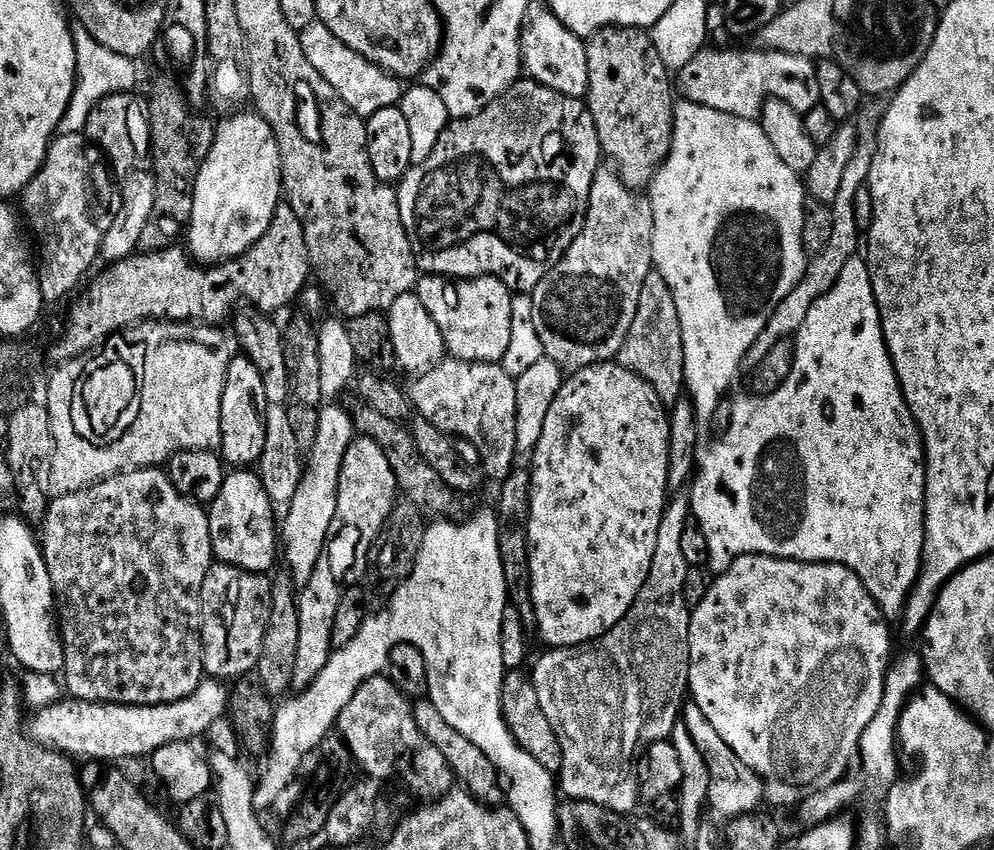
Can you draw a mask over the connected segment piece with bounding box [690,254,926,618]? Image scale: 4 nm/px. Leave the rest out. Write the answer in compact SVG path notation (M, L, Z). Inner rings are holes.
M857 254L852 256L850 262L846 262L846 267L842 270L838 282L834 282L832 289L826 294L822 294L818 298L818 302L814 302L814 306L810 306L810 314L806 314L806 322L802 322L802 330L796 333L794 343L796 345L796 361L792 367L792 373L788 375L788 379L772 392L767 394L747 394L748 396L742 397L741 400L734 401L732 404L732 421L729 422L728 429L724 432L724 437L721 440L714 441L709 448L707 445L699 453L698 467L694 472L694 479L690 484L690 489L692 488L692 492L690 491L690 512L694 517L695 523L699 524L702 534L706 534L706 546L708 547L707 567L716 574L725 572L739 556L779 556L781 560L801 560L807 564L841 564L851 570L863 582L868 593L874 598L876 605L882 610L884 617L899 617L904 611L904 604L912 592L912 587L916 585L916 578L920 573L920 563L922 562L922 550L924 549L924 495L926 494L924 439L920 436L920 427L917 426L915 418L910 414L908 403L900 389L900 383L896 377L896 371L894 370L892 359L888 353L888 347L884 341L884 331L880 325L880 311L874 298L870 270L868 269L867 259L863 255Z

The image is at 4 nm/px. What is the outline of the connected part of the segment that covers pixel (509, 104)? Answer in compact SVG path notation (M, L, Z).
M531 78L517 80L493 104L488 104L478 114L468 116L464 120L452 120L438 138L433 150L430 151L430 156L421 164L412 164L403 179L399 181L398 195L402 226L406 226L406 234L412 243L417 269L430 276L445 278L497 276L513 293L531 294L538 286L538 282L542 282L542 278L546 278L546 274L553 264L562 259L566 250L570 250L574 238L578 238L578 234L586 222L586 213L590 202L590 186L594 182L594 174L600 167L602 167L600 139L587 103L583 99L560 94L557 90Z

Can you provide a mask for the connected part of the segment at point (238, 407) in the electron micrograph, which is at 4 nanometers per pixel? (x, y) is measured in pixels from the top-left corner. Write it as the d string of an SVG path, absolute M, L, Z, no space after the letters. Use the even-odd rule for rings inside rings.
M243 354L233 355L232 361L228 364L228 377L226 378L226 386L222 394L222 434L220 435L220 446L218 449L219 455L222 457L225 465L228 466L256 466L259 465L262 458L262 449L266 446L266 410L269 402L266 398L266 389L262 386L262 374L258 374L258 369L255 368L254 362L250 362L248 357Z

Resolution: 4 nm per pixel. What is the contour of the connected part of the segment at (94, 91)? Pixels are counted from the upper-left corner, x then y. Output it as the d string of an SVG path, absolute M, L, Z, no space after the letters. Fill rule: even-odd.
M78 22L72 24L72 37L76 47L76 89L58 129L61 136L83 133L86 122L98 102L116 92L132 92L136 84L136 68L132 65L135 63L129 57L114 54L114 50L106 50L106 46L98 43L86 30L86 26Z

